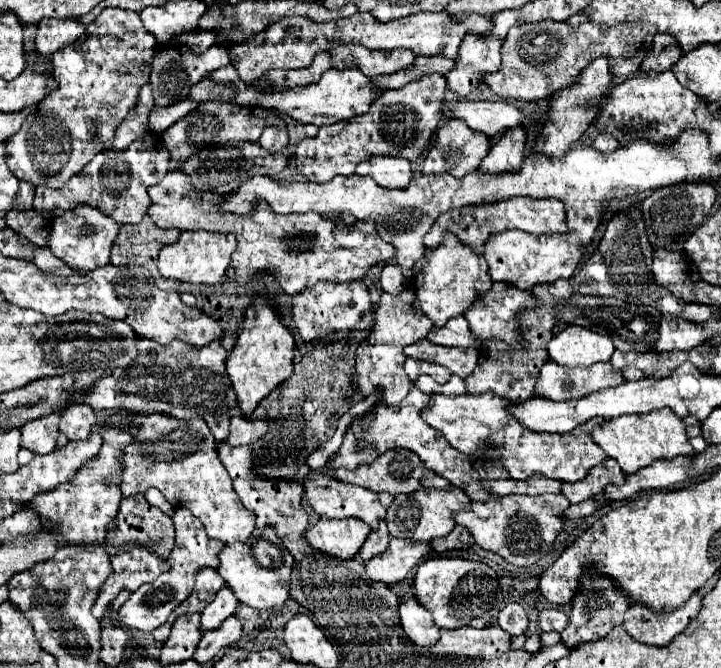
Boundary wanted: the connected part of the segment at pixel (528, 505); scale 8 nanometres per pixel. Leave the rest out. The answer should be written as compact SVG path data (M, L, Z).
M506 495L492 497L488 503L472 503L472 511L460 511L454 515L458 525L468 527L474 541L514 567L530 567L538 563L554 545L558 533L564 527L564 511L570 501L558 495Z

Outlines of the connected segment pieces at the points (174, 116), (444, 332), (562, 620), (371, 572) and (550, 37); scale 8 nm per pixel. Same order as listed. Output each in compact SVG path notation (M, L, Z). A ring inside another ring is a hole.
M188 99L178 101L178 103L170 105L170 107L154 107L154 109L152 109L152 115L150 115L150 129L160 135L160 133L164 133L174 121L178 121L178 119L182 119L186 113L190 113L194 107L196 107L196 103L194 103L194 101L188 101Z
M454 317L444 327L432 329L426 339L444 347L478 347L478 341L474 341L470 325L464 317Z
M544 609L538 621L542 631L564 631L568 625L568 615L560 609Z
M392 537L390 547L382 555L376 555L362 565L372 581L392 585L404 581L410 575L410 571L418 567L430 553L432 547L428 541L420 543L420 541Z
M542 21L512 27L502 45L502 67L496 73L488 73L484 83L490 85L490 89L506 101L526 103L552 97L558 89L570 87L582 69L586 69L586 65L590 65L590 61L596 57L610 57L610 73L614 73L614 77L626 77L638 71L638 65L642 63L654 33L654 29L638 33L636 23L624 23L616 27L596 27L592 23L582 23L572 27L568 23Z

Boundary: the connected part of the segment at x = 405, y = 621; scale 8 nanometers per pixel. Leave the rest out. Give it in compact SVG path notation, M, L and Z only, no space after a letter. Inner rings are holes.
M410 593L410 601L398 607L398 613L400 613L400 625L412 643L420 647L430 647L438 643L440 629L434 625L432 613L422 605L418 605L412 593Z

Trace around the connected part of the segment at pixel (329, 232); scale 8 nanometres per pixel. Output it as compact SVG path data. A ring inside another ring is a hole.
M170 171L158 185L148 189L152 205L148 207L148 215L154 219L154 223L162 229L180 229L180 231L214 231L214 233L234 233L238 239L238 263L248 263L256 269L260 275L274 275L280 291L286 295L296 295L304 287L312 287L318 281L332 281L332 283L344 283L352 279L364 277L374 265L388 263L394 259L394 245L378 239L378 231L374 221L356 221L352 225L346 225L342 220L332 221L328 217L322 217L318 213L304 213L304 215L278 215L272 213L270 207L262 201L252 215L224 215L218 211L220 203L226 201L226 195L212 195L212 193L200 193L190 185L190 177L182 171Z

